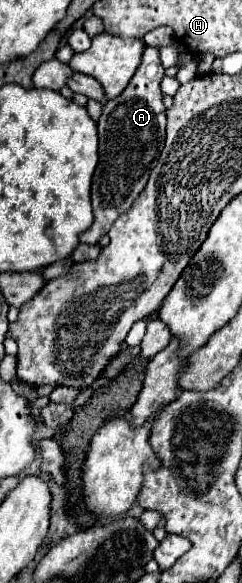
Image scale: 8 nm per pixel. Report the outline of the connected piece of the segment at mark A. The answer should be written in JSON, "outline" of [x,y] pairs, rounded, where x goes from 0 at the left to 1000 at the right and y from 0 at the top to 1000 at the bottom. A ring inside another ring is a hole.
{"outline":[[[603,82],[587,106],[570,113],[562,127],[545,130],[537,144],[521,148],[521,154],[488,168],[446,172],[430,182],[430,192],[405,206],[405,237],[413,237],[405,264],[413,264],[413,274],[405,274],[405,285],[397,285],[388,305],[380,305],[388,384],[355,398],[331,401],[331,415],[347,415],[347,419],[405,419],[413,405],[430,405],[463,391],[463,384],[496,370],[496,364],[529,360],[545,353],[554,340],[570,340],[570,333],[595,326],[628,288],[653,278],[653,268],[661,268],[669,250],[678,250],[678,233],[686,233],[686,226],[678,226],[686,223],[686,196],[678,196],[686,185],[669,178],[669,158],[661,158],[669,130],[678,130],[678,117],[669,117],[661,99],[653,99],[653,82]]]}

